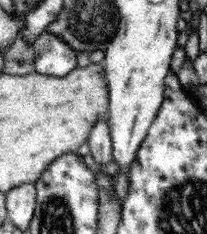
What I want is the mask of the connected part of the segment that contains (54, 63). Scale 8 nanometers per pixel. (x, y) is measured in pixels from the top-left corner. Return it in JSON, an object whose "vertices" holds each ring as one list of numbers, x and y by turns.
{"vertices":[[43,32,33,43,35,72,57,78,77,67,78,52,53,34]]}

